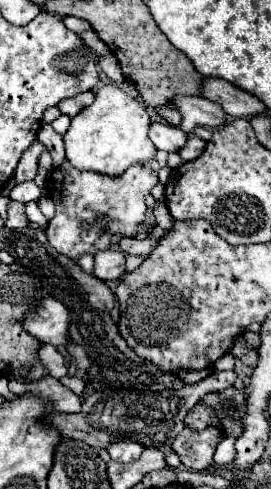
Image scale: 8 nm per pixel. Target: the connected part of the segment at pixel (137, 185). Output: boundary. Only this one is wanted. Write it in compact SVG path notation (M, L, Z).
M63 161L59 167L55 167L45 183L47 195L55 201L57 211L55 217L49 221L49 229L45 231L49 243L63 255L71 259L79 259L83 253L95 255L97 251L103 251L109 247L111 237L115 231L109 227L97 225L97 217L111 219L111 213L137 213L137 219L141 223L145 221L145 197L151 193L151 187L155 187L159 181L157 171L147 169L145 165L131 165L125 173L111 177L95 171L79 171L69 161Z

